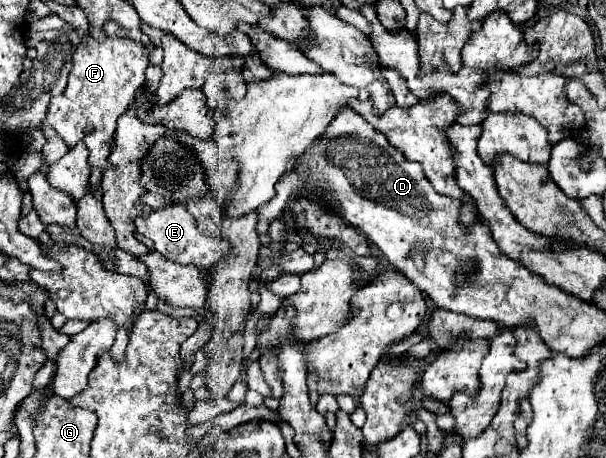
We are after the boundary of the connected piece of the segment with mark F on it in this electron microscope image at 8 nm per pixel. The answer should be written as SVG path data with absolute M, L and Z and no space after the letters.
M107 23L107 41L97 43L93 37L87 37L85 43L81 43L81 51L75 51L71 59L73 67L67 87L63 95L53 97L53 105L49 105L47 111L47 123L51 123L65 145L71 149L83 141L91 151L89 165L99 169L107 167L107 157L111 153L109 143L117 127L117 117L133 103L135 91L145 83L145 69L149 67L147 47L137 41L117 37L115 33L119 29L121 27L117 23Z

